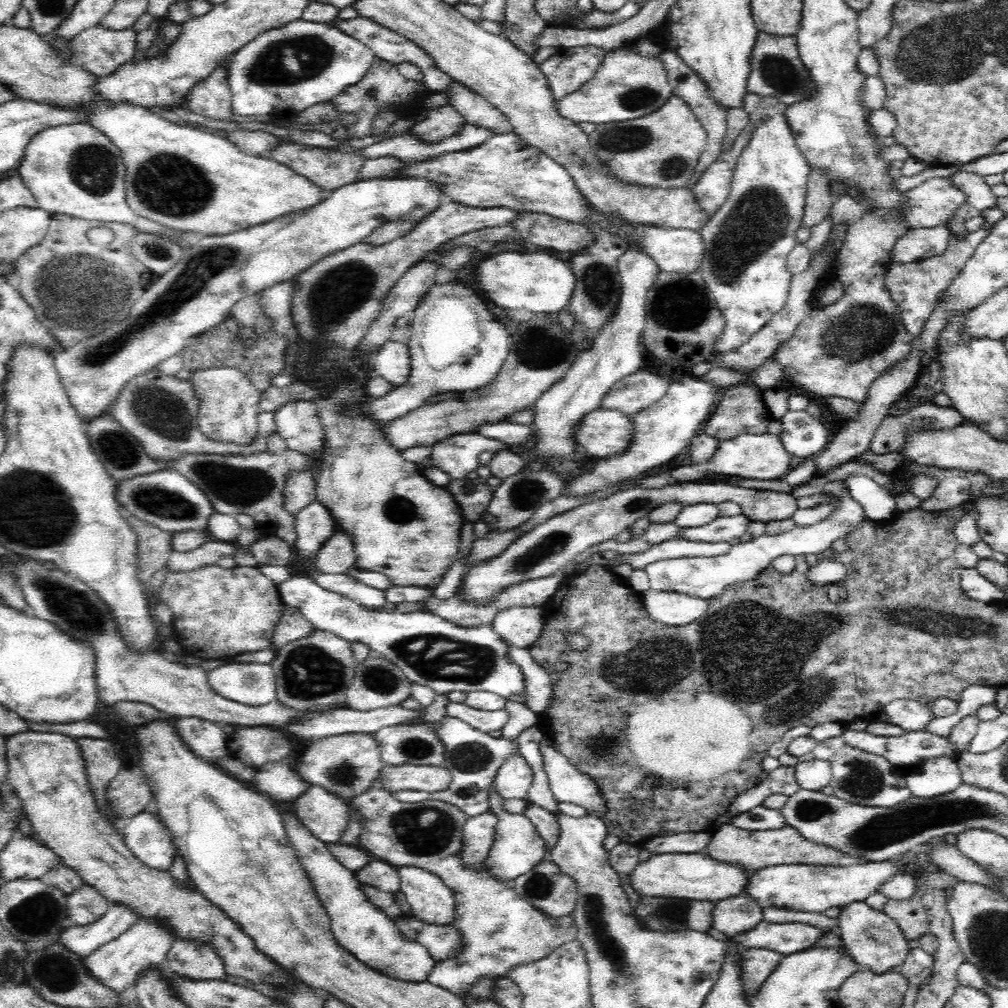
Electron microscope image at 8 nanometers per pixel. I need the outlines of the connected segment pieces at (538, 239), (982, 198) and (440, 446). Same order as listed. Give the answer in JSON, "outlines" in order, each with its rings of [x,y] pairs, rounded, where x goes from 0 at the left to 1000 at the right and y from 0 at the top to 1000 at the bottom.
{"outlines":[[[[520,209],[508,224],[525,242],[548,246],[554,250],[571,250],[585,244],[590,237],[580,222],[560,219],[544,212]]],[[[951,170],[942,175],[944,184],[956,190],[958,201],[974,210],[987,206],[990,195],[984,190],[984,188],[977,181],[976,176],[970,173],[960,172],[960,170]]],[[[474,430],[448,431],[431,440],[428,453],[423,457],[444,469],[448,476],[467,476],[474,462],[475,452],[480,447],[497,447],[508,444],[502,438]]]]}

